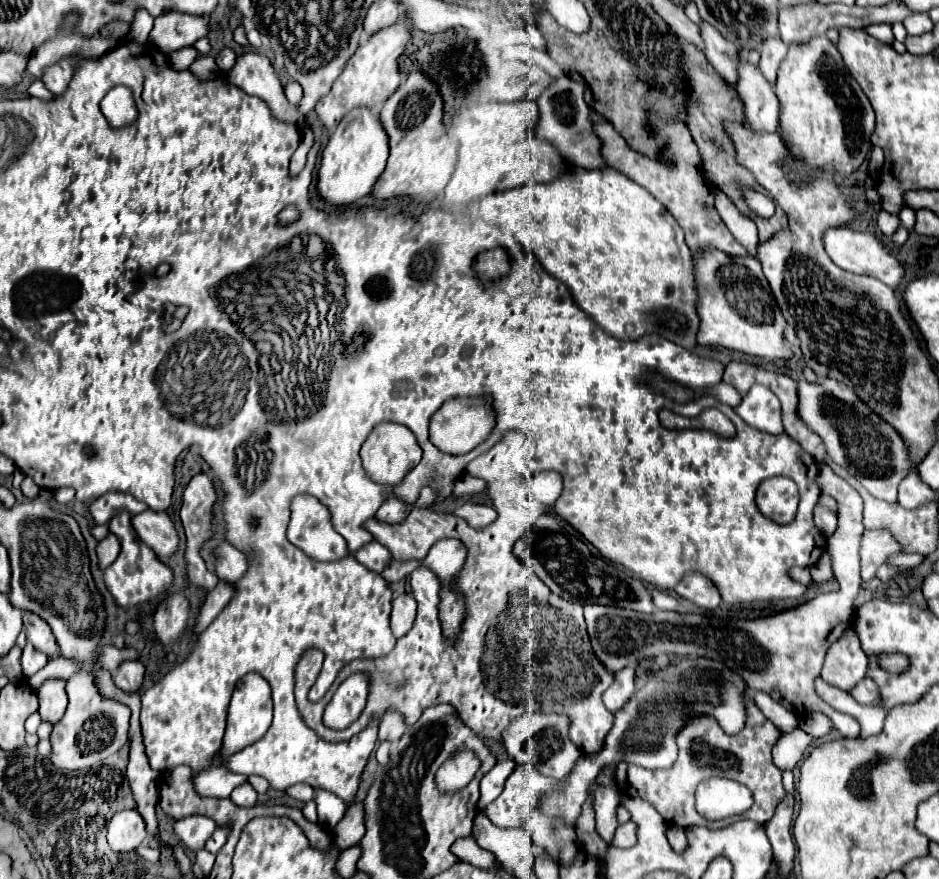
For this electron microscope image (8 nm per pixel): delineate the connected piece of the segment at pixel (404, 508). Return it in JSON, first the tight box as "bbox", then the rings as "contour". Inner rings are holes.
{"bbox":[376,498,408,524],"contour":[[[388,498],[382,508],[376,512],[376,518],[380,522],[388,522],[388,524],[398,524],[408,516],[408,504],[404,504],[398,498]]]}

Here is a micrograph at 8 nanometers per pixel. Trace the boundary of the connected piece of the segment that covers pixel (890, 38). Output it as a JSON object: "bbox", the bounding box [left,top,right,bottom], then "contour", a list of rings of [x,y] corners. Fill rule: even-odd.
{"bbox":[864,24,894,44],"contour":[[[874,24],[874,26],[868,26],[864,28],[870,36],[874,36],[876,40],[884,42],[884,44],[892,44],[894,42],[894,34],[892,34],[892,26],[888,24]]]}

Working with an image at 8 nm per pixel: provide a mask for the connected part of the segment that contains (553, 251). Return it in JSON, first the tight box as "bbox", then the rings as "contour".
{"bbox":[480,168,700,350],"contour":[[[572,168],[550,184],[532,182],[522,188],[494,192],[480,200],[480,218],[510,230],[540,260],[548,274],[570,288],[578,306],[614,338],[638,340],[644,332],[658,332],[686,350],[696,348],[700,328],[698,292],[694,284],[694,256],[684,242],[684,232],[646,188],[622,172],[614,168]]]}

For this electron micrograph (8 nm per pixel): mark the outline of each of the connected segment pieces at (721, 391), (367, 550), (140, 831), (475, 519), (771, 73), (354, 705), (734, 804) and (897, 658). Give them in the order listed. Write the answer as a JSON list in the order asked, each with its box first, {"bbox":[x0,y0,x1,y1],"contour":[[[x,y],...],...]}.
[{"bbox":[708,382,742,408],"contour":[[[724,382],[714,384],[714,386],[708,386],[708,394],[710,396],[716,396],[720,402],[724,402],[724,404],[728,404],[732,408],[738,406],[740,400],[742,400],[742,396],[730,384],[724,384]]]},{"bbox":[356,540,390,574],"contour":[[[372,540],[372,542],[368,542],[364,548],[360,548],[356,552],[356,558],[358,558],[360,564],[364,564],[366,568],[370,568],[370,570],[380,574],[384,570],[384,566],[388,566],[390,552],[388,552],[388,548],[384,548],[376,540]]]},{"bbox":[108,810,146,852],"contour":[[[122,810],[108,824],[108,844],[114,852],[134,852],[146,836],[146,824],[138,810]]]},{"bbox":[454,504,496,528],"contour":[[[464,504],[458,506],[454,514],[464,518],[472,528],[484,528],[496,520],[496,510],[484,504]]]},{"bbox":[758,36,788,84],"contour":[[[780,36],[768,38],[768,40],[764,40],[764,44],[762,44],[762,56],[760,56],[758,68],[760,68],[760,72],[764,74],[764,78],[766,78],[770,84],[776,82],[776,70],[778,70],[780,62],[784,60],[786,50],[788,50],[788,48],[786,48],[786,44],[780,40]]]},{"bbox":[324,672,370,730],"contour":[[[356,672],[350,674],[332,696],[324,712],[324,724],[334,730],[348,728],[364,710],[370,688],[370,674]]]},{"bbox":[696,778,752,820],"contour":[[[728,778],[704,780],[696,788],[696,810],[708,820],[742,814],[752,806],[752,792]]]},{"bbox":[878,654,910,674],"contour":[[[878,654],[878,664],[880,668],[884,668],[886,672],[892,672],[892,674],[900,674],[900,672],[906,672],[908,666],[910,666],[910,660],[908,656],[904,654]]]}]

